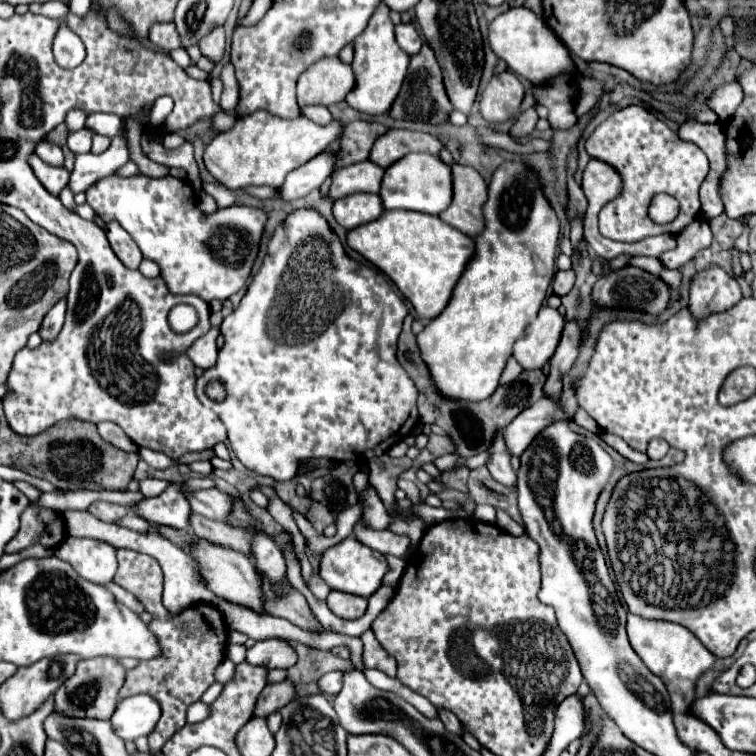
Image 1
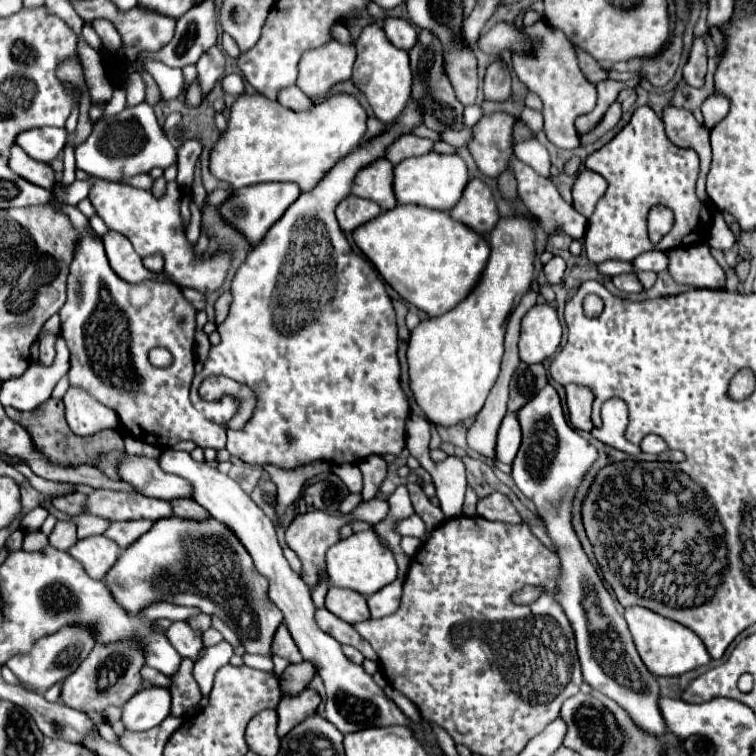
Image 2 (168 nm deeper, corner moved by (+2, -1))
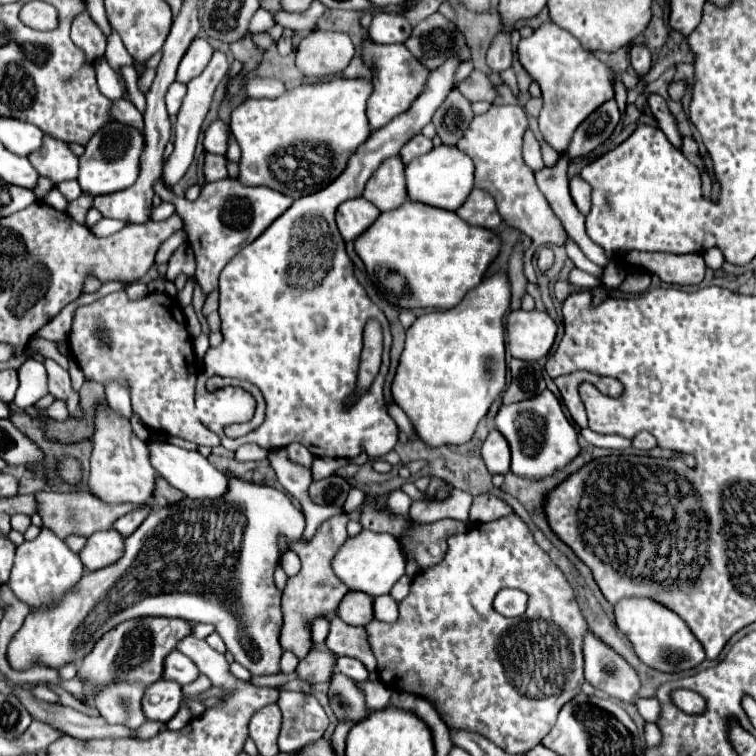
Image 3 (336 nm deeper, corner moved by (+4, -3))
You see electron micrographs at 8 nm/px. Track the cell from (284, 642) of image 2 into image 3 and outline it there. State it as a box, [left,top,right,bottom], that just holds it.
[280,513,350,659]

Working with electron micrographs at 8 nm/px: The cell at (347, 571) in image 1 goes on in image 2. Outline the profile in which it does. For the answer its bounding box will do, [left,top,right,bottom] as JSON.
[326,529,396,595]

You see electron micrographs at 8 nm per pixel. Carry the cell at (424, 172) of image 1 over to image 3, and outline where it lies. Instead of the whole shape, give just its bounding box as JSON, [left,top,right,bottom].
[404,145,474,211]

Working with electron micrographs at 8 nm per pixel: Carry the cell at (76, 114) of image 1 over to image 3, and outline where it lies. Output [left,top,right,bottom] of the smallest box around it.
[111,99,144,133]

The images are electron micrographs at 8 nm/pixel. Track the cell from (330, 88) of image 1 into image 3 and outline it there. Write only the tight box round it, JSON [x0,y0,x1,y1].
[296,31,356,81]

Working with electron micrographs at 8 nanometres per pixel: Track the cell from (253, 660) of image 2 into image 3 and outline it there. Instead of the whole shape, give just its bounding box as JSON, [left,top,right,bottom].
[278,689,328,751]

